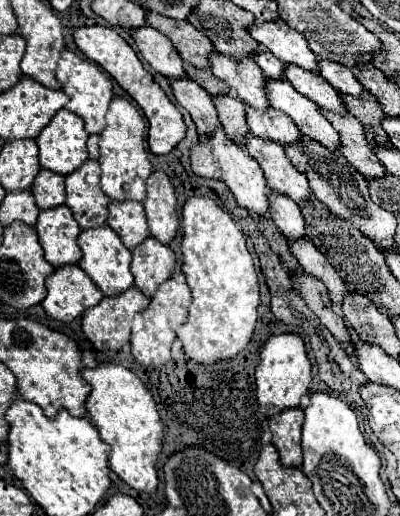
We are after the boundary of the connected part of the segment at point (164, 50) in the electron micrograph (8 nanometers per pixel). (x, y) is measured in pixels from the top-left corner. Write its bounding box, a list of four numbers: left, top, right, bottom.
[130,25,186,79]

